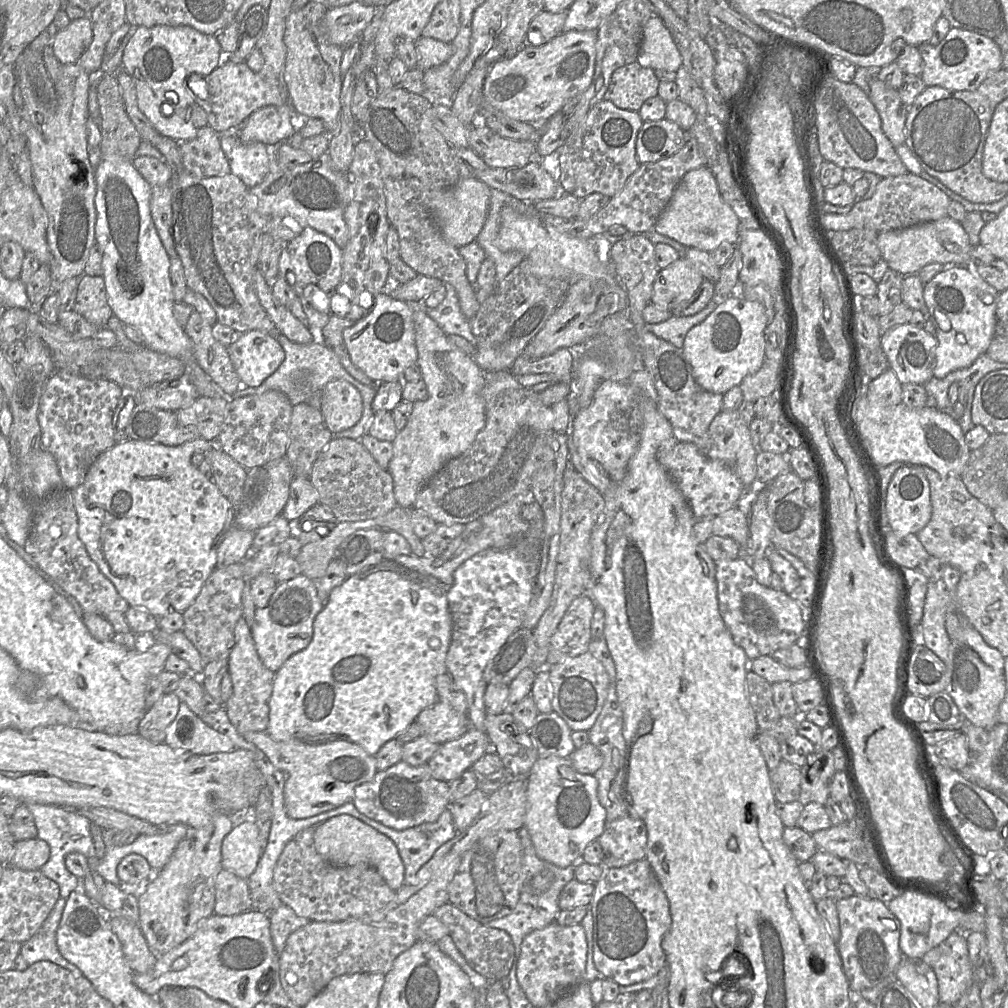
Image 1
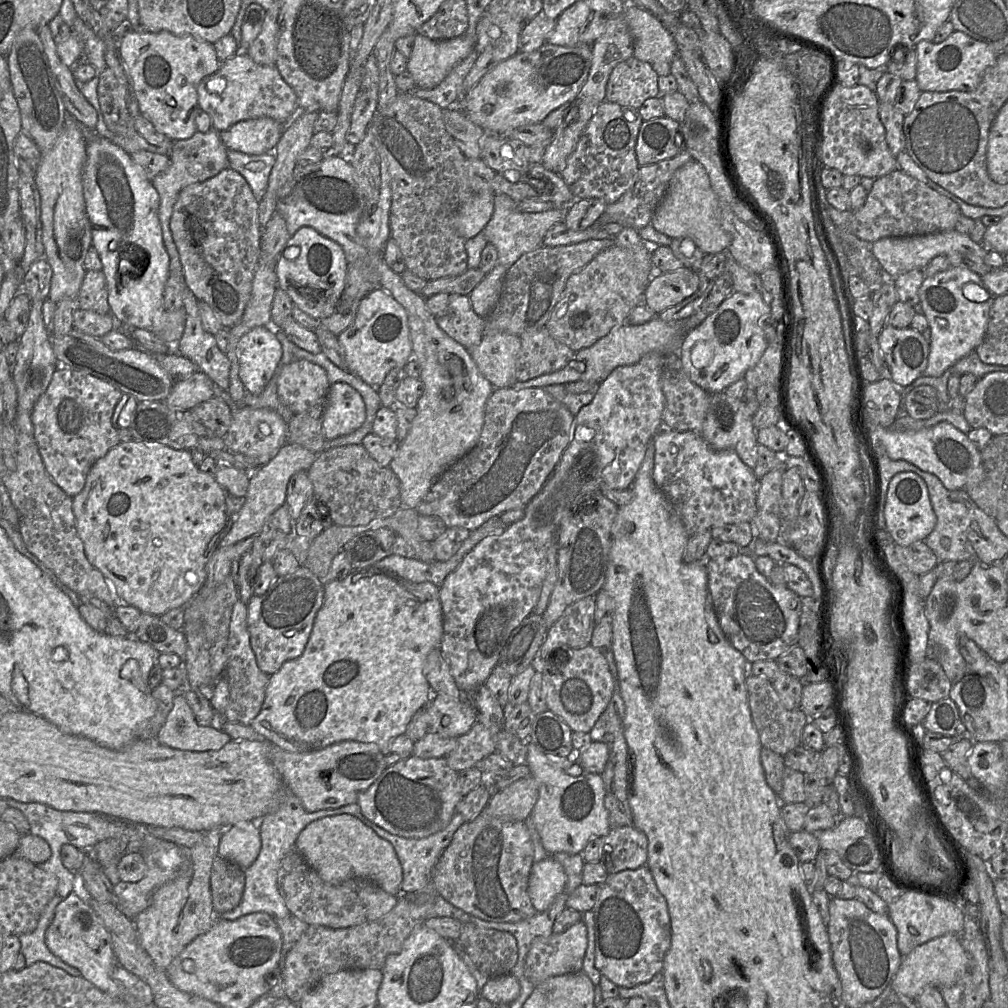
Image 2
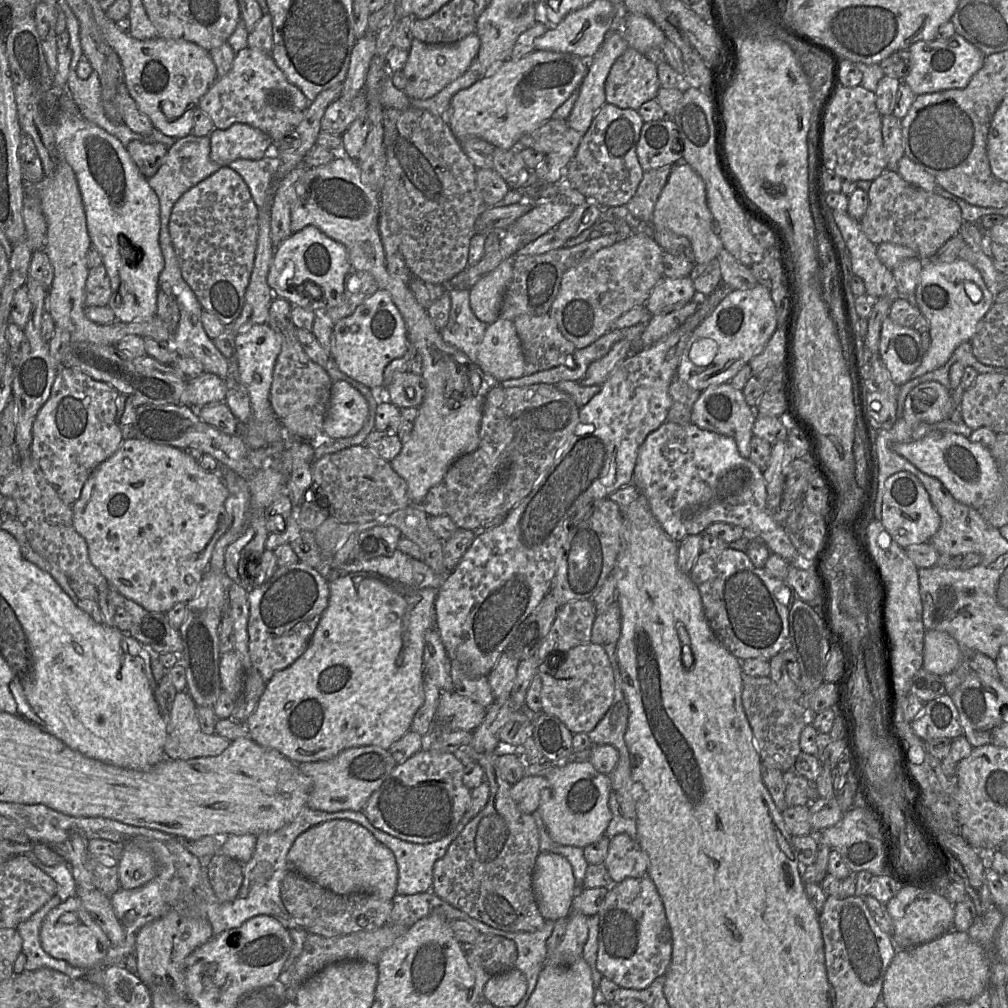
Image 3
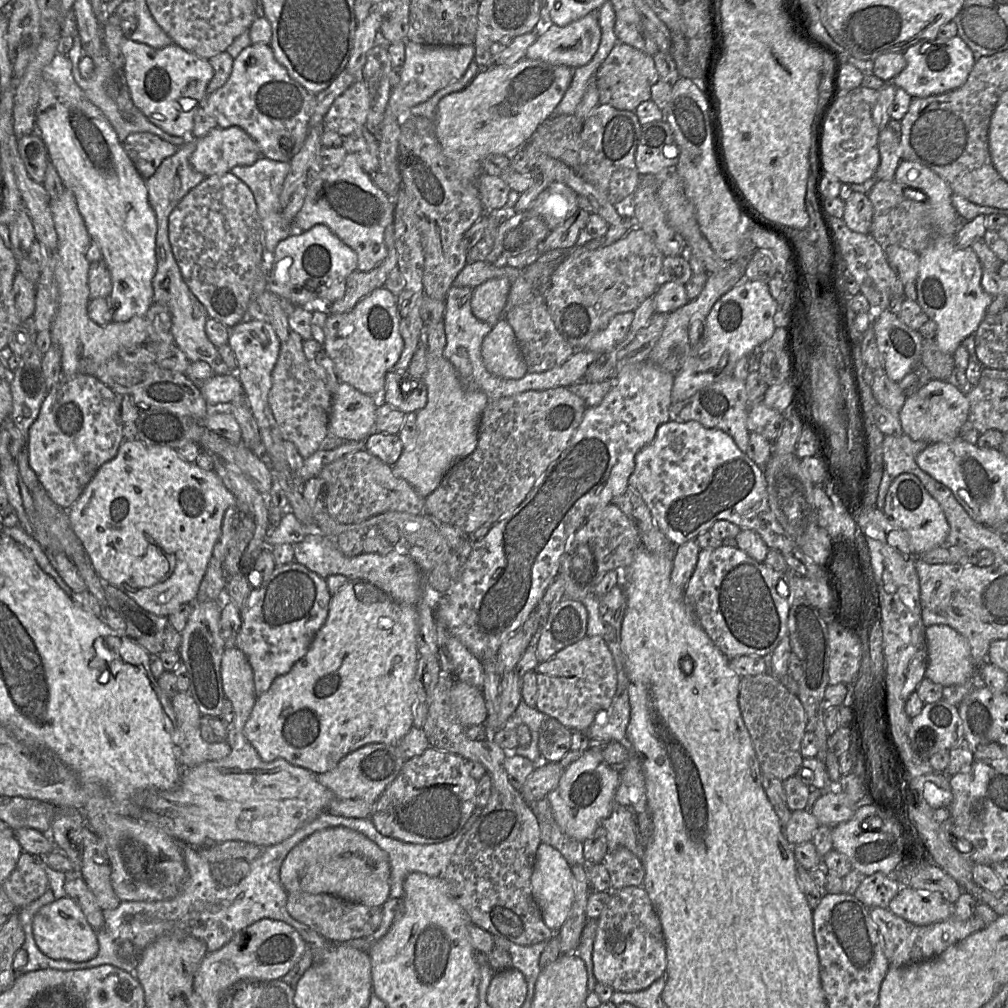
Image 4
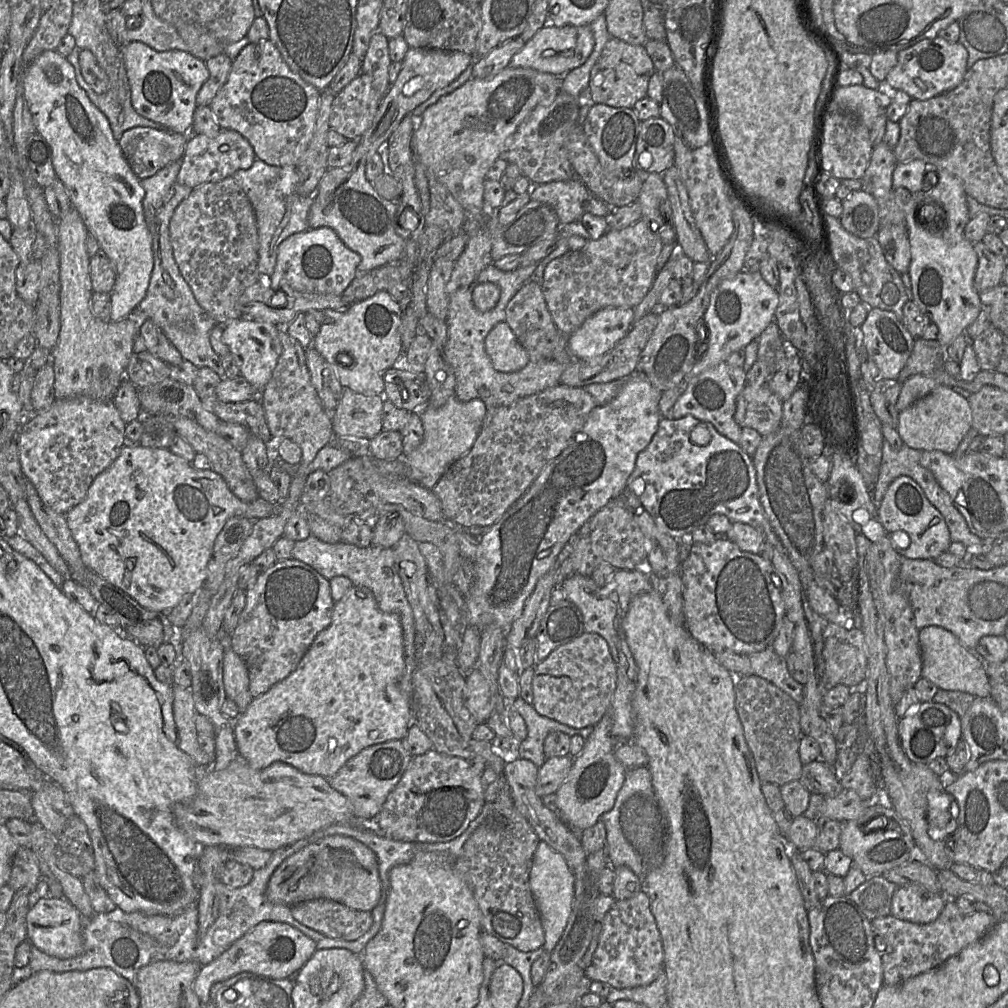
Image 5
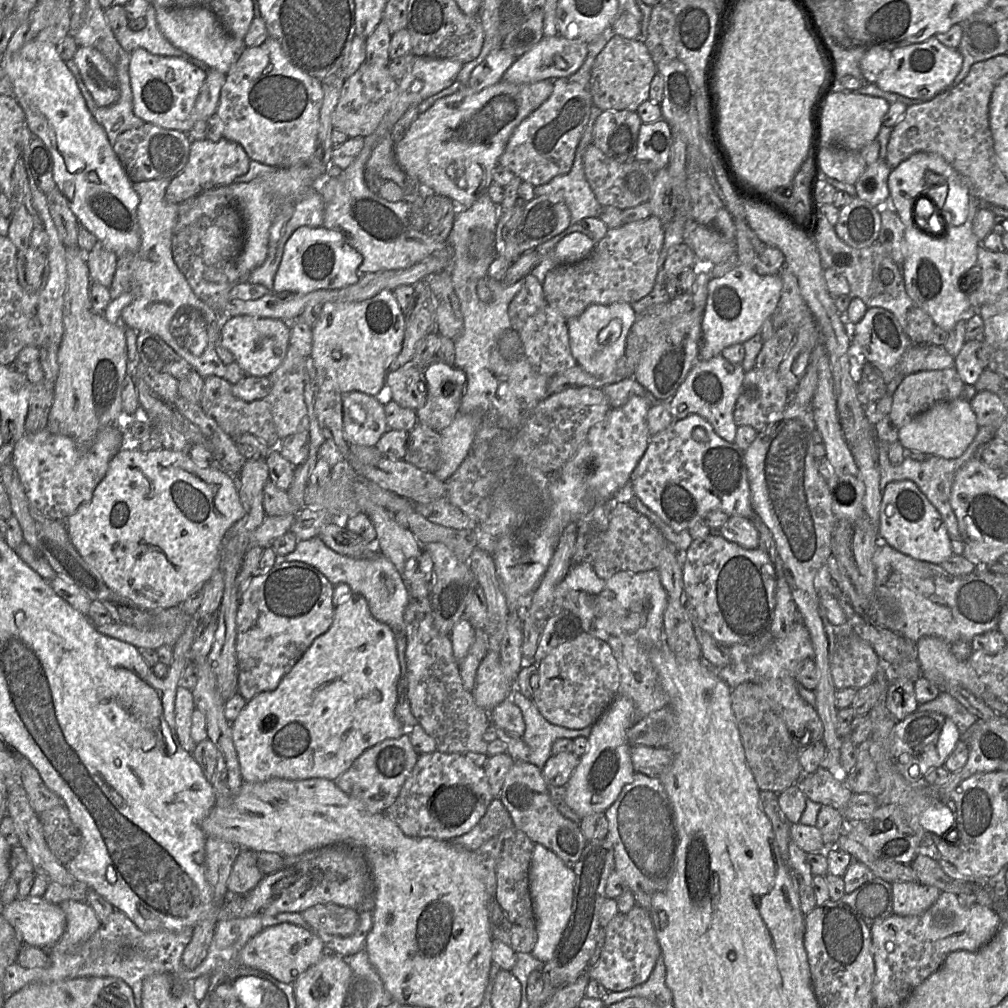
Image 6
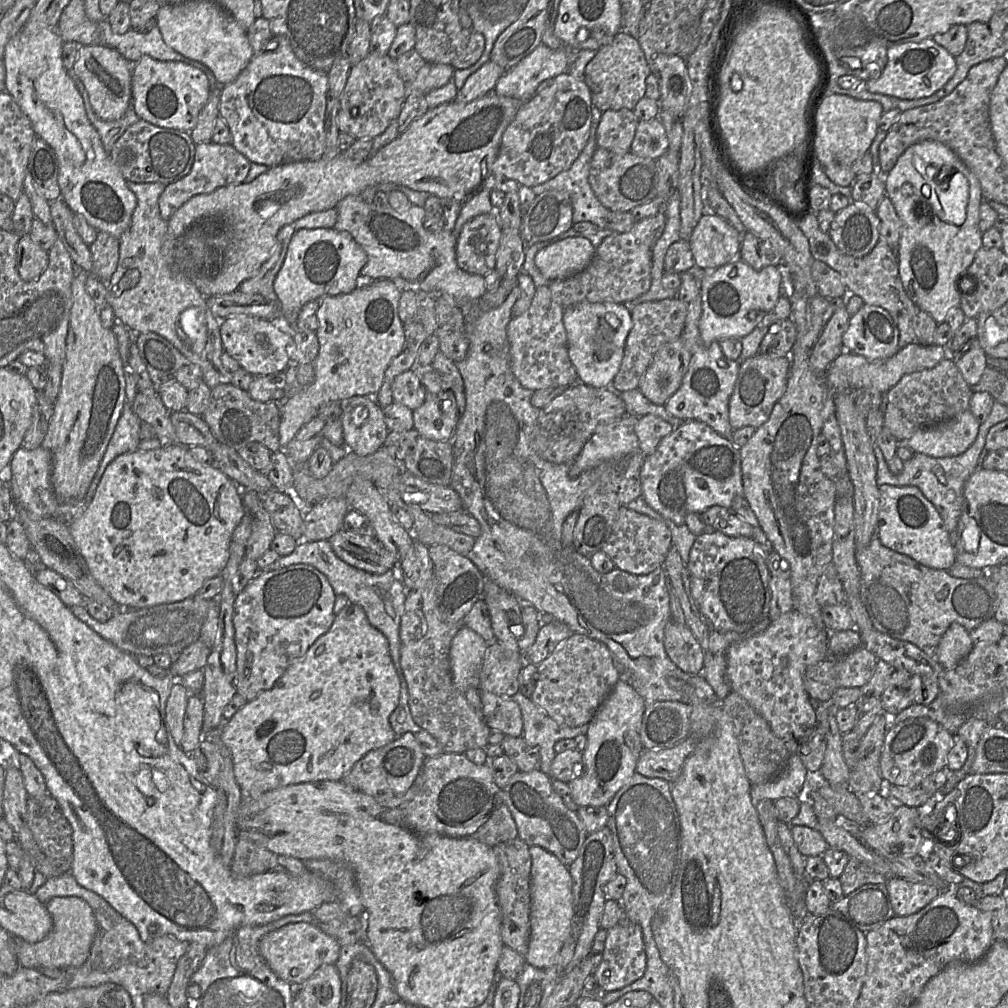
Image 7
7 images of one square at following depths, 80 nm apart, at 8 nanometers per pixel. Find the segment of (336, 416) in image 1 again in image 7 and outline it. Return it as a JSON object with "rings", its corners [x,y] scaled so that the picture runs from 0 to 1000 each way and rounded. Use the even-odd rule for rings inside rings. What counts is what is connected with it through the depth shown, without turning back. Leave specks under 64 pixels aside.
{"rings":[[[350,393],[338,400],[341,441],[354,451],[370,450],[380,442],[385,426],[380,406],[370,393]]]}

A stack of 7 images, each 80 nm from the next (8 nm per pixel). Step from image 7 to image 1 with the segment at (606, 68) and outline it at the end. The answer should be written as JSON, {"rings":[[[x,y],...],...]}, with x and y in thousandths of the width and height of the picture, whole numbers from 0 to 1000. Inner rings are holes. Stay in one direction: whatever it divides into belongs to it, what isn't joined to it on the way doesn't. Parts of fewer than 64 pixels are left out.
{"rings":[[[629,61],[608,71],[599,98],[613,107],[633,111],[642,98],[653,94],[654,81],[647,68]]]}

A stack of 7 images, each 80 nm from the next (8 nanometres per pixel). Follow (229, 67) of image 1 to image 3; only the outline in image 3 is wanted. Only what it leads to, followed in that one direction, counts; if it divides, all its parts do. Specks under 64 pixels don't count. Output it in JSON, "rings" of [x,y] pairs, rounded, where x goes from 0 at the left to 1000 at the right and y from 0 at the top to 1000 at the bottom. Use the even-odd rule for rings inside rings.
{"rings":[[[243,48],[234,53],[227,71],[213,79],[206,90],[199,96],[197,107],[210,119],[212,127],[225,128],[233,122],[242,122],[258,128],[268,135],[273,145],[290,132],[301,118],[309,102],[301,91],[288,82],[276,67],[269,54],[251,48]]]}

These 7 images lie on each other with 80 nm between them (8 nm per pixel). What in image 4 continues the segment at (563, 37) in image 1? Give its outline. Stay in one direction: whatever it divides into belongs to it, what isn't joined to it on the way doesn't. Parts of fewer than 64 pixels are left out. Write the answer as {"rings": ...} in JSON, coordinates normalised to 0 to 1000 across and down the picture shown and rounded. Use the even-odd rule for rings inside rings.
{"rings":[[[520,58],[509,65],[476,69],[457,90],[439,96],[431,118],[433,136],[455,174],[473,183],[478,161],[486,153],[509,153],[550,113],[568,77],[569,68]]]}

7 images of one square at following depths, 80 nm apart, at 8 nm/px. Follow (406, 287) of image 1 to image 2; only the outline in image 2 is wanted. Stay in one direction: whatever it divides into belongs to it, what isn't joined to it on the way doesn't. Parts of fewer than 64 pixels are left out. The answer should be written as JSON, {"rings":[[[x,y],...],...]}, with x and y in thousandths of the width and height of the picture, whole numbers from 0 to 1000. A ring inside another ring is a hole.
{"rings":[[[476,266],[463,267],[459,272],[424,279],[417,293],[422,297],[434,291],[456,292],[464,294],[480,276]]]}

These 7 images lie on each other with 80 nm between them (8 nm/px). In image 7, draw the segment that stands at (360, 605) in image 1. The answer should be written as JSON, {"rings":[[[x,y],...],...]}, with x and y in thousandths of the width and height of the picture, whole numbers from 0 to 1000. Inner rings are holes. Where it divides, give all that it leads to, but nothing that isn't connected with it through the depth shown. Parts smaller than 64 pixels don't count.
{"rings":[[[345,598],[332,610],[327,624],[286,662],[269,684],[258,687],[218,721],[216,728],[229,746],[241,793],[290,778],[338,775],[363,747],[394,732],[386,711],[395,699],[396,687],[384,633],[366,618],[357,600]]]}

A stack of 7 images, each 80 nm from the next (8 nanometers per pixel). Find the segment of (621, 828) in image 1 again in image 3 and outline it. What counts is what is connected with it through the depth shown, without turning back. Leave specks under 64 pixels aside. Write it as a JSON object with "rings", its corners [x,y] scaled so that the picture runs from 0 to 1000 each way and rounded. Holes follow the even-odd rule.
{"rings":[[[613,827],[604,833],[599,857],[607,877],[621,871],[635,871],[642,867],[643,852],[634,836],[622,827]]]}

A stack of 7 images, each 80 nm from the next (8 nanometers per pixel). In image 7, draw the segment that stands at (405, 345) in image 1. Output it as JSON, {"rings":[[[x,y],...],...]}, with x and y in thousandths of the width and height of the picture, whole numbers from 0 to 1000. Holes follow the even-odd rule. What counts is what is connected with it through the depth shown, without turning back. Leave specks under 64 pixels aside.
{"rings":[[[388,278],[358,279],[347,291],[321,294],[314,308],[313,331],[316,346],[311,359],[313,377],[278,403],[277,441],[282,445],[301,422],[314,412],[320,400],[350,393],[371,393],[378,385],[387,359],[402,339],[395,312],[398,287]]]}

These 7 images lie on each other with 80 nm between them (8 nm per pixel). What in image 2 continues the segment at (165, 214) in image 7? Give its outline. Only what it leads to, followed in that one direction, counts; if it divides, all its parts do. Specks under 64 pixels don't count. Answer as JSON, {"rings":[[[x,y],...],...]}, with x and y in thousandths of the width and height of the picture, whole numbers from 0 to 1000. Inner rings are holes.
{"rings":[[[257,116],[240,119],[230,124],[227,128],[216,132],[225,149],[232,149],[247,154],[259,154],[267,149],[271,149],[274,156],[274,144],[280,135],[282,127],[283,124],[280,124],[269,117]]]}

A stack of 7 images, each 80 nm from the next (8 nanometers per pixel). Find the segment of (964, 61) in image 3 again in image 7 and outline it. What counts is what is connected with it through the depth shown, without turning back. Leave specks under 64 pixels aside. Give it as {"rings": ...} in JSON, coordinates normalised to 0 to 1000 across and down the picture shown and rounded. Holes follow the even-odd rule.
{"rings":[[[924,37],[912,42],[883,45],[876,69],[871,75],[857,81],[859,88],[865,92],[894,98],[913,98],[924,95],[935,87],[946,74],[948,67],[948,57]]]}

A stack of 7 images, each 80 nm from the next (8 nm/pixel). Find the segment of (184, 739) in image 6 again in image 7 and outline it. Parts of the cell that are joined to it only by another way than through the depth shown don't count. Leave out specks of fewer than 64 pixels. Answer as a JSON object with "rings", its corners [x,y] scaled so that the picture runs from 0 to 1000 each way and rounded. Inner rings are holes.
{"rings":[[[175,675],[170,683],[164,701],[166,722],[179,742],[183,730],[183,710],[188,688],[188,686]]]}

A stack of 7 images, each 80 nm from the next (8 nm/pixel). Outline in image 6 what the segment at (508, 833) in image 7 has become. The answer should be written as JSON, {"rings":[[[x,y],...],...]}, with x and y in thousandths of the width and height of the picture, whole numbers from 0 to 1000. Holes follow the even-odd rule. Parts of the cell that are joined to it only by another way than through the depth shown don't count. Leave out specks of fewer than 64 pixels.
{"rings":[[[490,792],[480,810],[476,813],[476,814],[462,827],[452,830],[448,833],[438,833],[438,834],[447,834],[449,837],[457,839],[464,843],[473,843],[477,838],[483,835],[485,832],[490,829],[496,827],[500,823],[507,821],[510,819],[509,813],[503,804],[503,802],[498,797],[497,793]]]}

